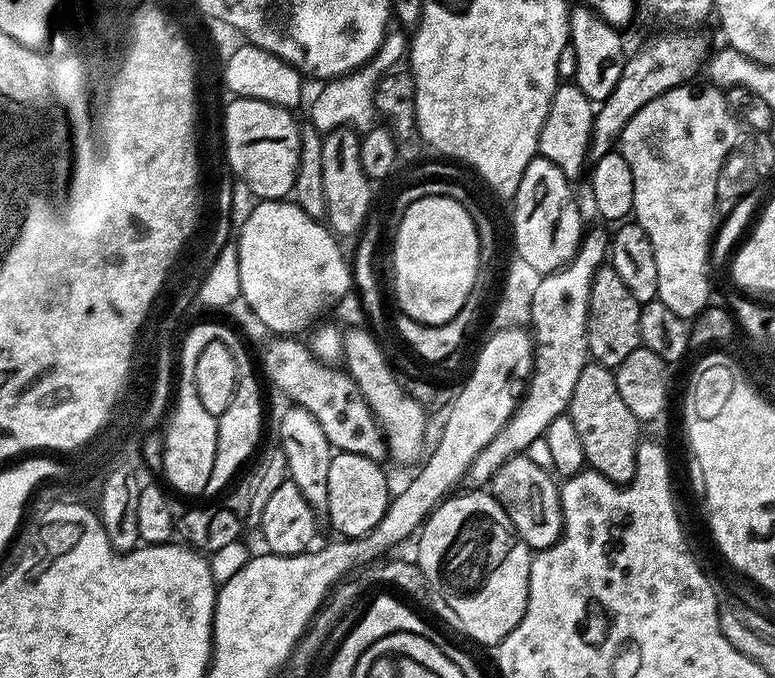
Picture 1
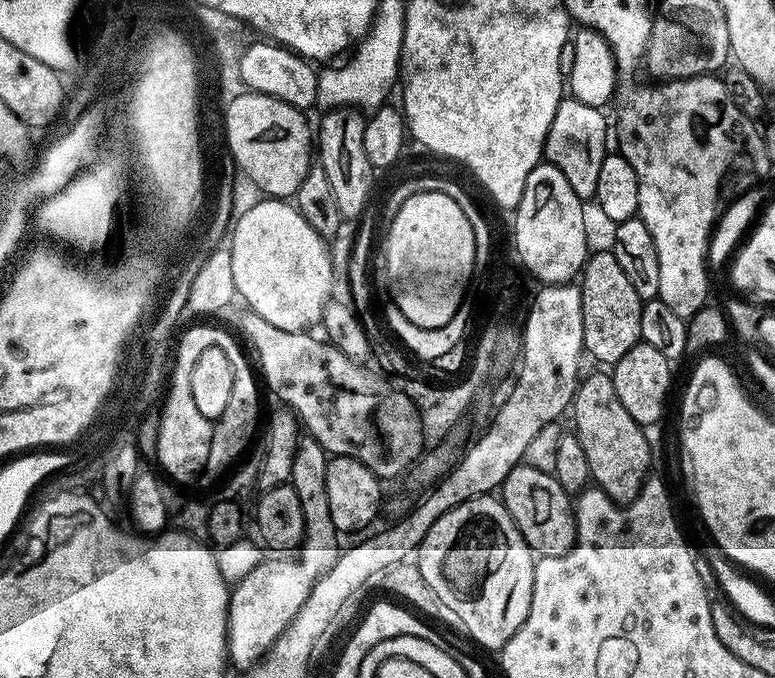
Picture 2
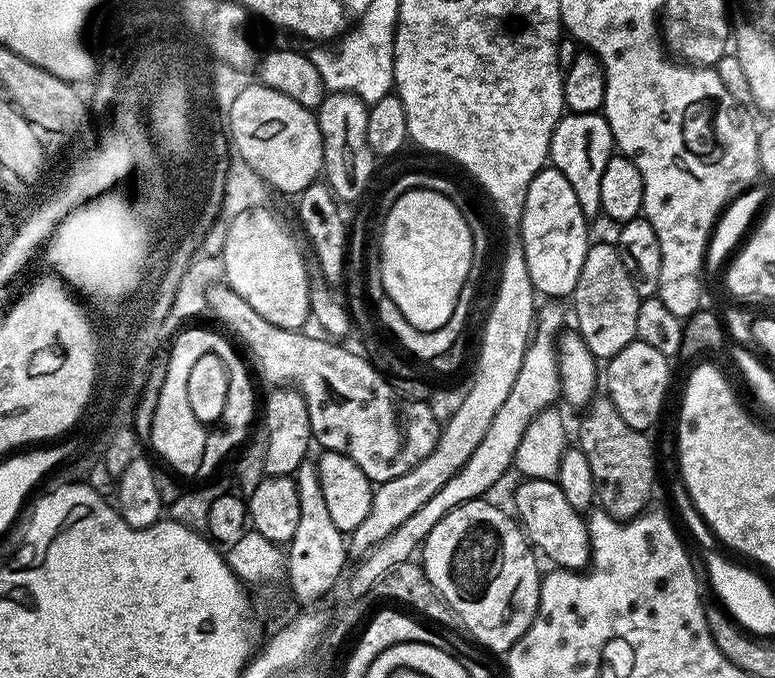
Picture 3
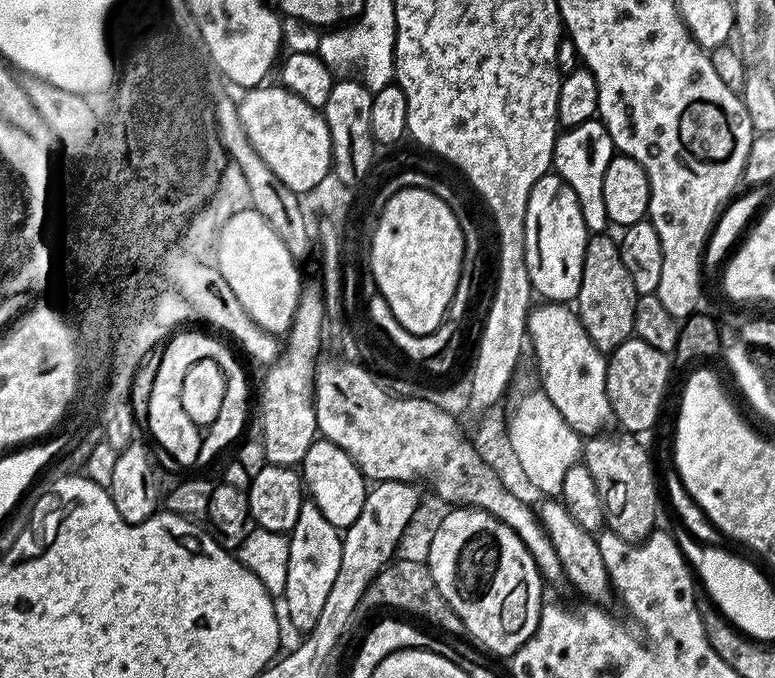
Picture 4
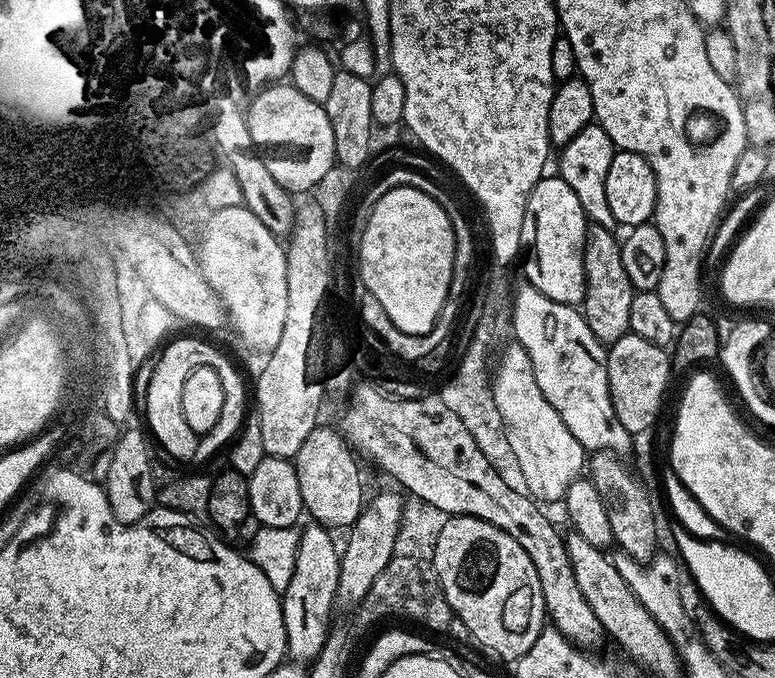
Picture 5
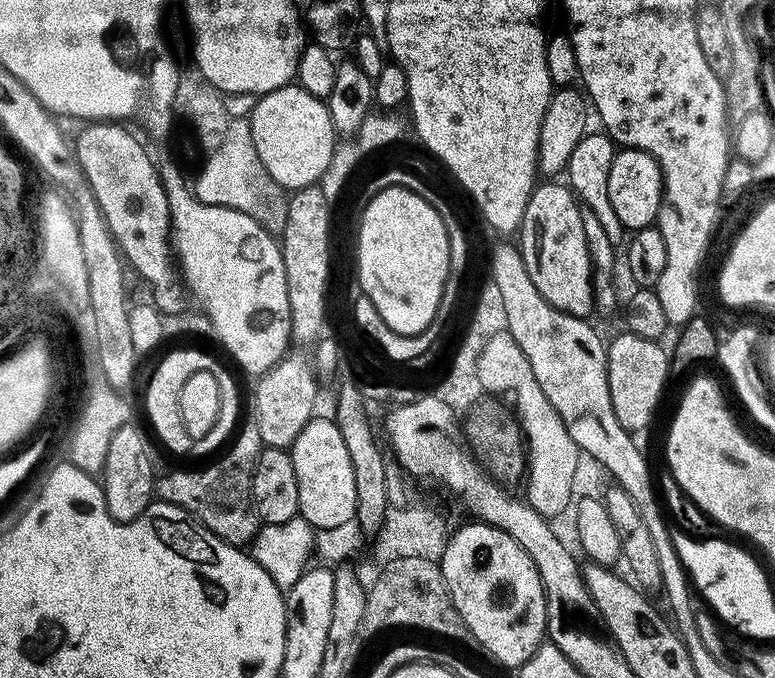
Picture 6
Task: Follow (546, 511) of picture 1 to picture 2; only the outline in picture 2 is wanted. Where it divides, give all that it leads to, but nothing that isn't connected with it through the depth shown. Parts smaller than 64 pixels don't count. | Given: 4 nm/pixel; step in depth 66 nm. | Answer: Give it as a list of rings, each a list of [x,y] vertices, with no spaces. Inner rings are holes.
[[[521,462],[506,474],[498,489],[499,499],[518,526],[522,538],[537,557],[561,556],[576,545],[576,513],[573,501],[551,472]]]

